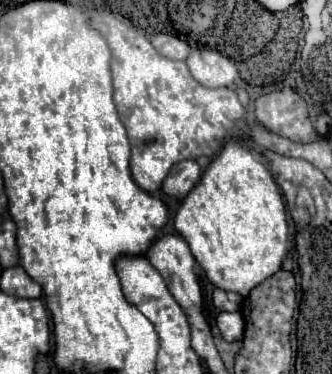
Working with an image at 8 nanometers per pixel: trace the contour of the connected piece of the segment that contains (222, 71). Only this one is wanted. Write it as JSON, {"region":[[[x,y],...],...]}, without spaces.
{"region":[[[194,49],[188,55],[186,65],[190,67],[192,77],[204,87],[230,87],[238,79],[236,65],[212,49]]]}

